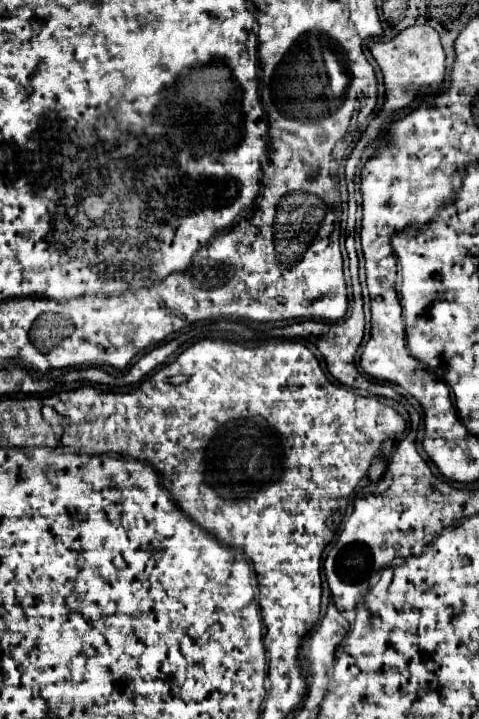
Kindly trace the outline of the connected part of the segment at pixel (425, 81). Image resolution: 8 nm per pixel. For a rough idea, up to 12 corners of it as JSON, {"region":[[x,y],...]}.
{"region":[[434,28],[368,42],[384,74],[380,130],[418,88],[442,86],[446,56]]}

